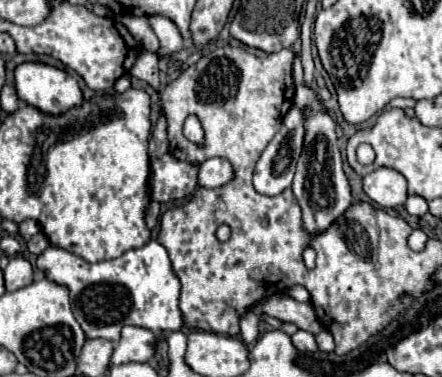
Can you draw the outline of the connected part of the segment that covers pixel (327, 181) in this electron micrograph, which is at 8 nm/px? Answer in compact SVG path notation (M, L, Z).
M299 84L299 86L295 86L293 100L297 106L311 106L313 108L313 114L305 124L307 134L305 134L301 158L297 162L293 192L295 192L297 202L301 202L305 230L309 234L315 234L315 232L323 232L327 226L331 226L335 222L335 218L339 218L349 208L351 192L349 192L347 176L343 172L341 152L339 152L339 144L337 144L337 134L335 134L335 122L331 120L331 116L325 114L321 104L317 102L315 90Z

